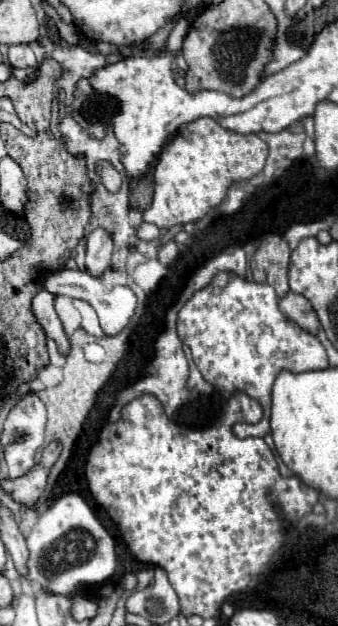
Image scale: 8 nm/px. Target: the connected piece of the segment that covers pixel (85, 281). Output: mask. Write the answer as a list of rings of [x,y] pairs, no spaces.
[[[69,269],[49,271],[45,281],[41,281],[41,283],[47,291],[53,291],[53,295],[67,295],[67,297],[73,297],[73,299],[89,301],[95,307],[99,321],[101,321],[101,327],[107,335],[117,335],[121,329],[125,329],[125,325],[135,315],[137,297],[127,285],[115,285],[111,289],[105,289],[105,285],[99,279],[93,279],[87,271],[69,271]]]

